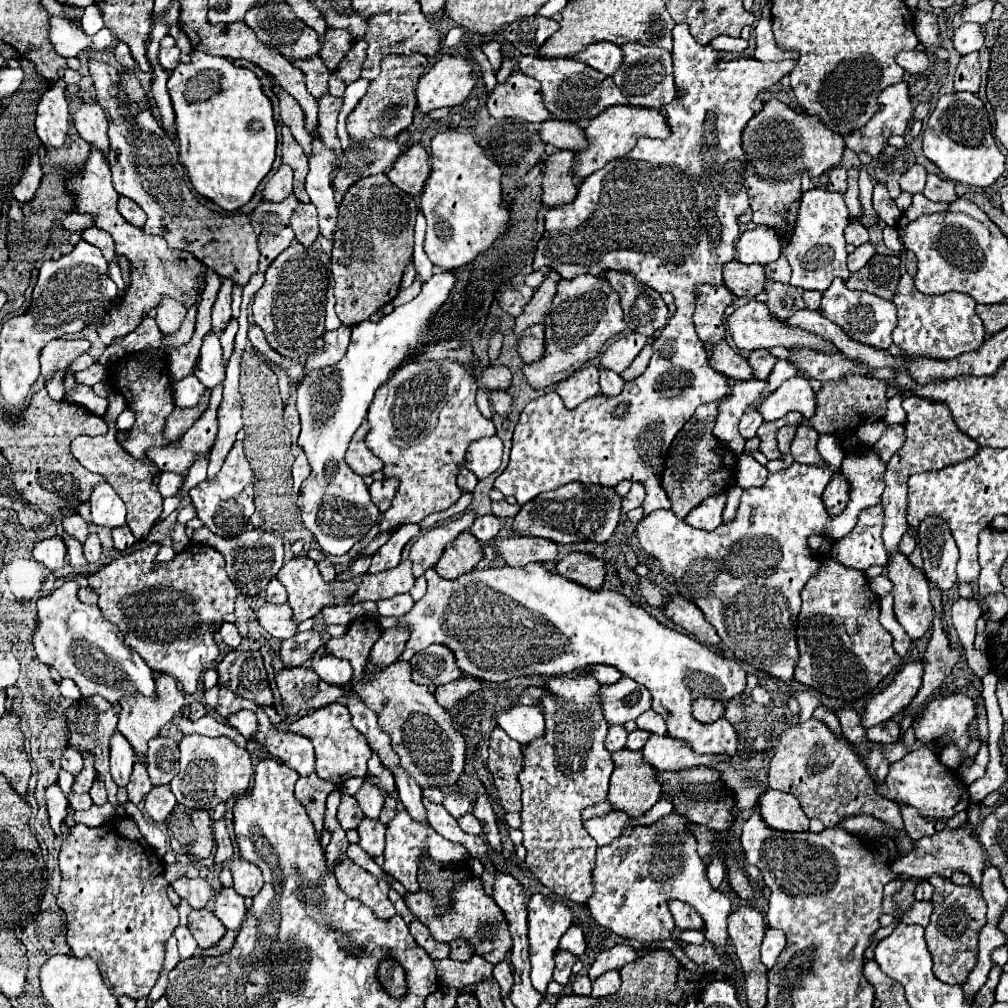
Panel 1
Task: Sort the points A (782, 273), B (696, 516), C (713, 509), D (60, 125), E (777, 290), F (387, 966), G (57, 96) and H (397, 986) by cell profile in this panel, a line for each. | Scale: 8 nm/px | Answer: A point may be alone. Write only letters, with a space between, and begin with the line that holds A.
A
B C
D G
E
F H

